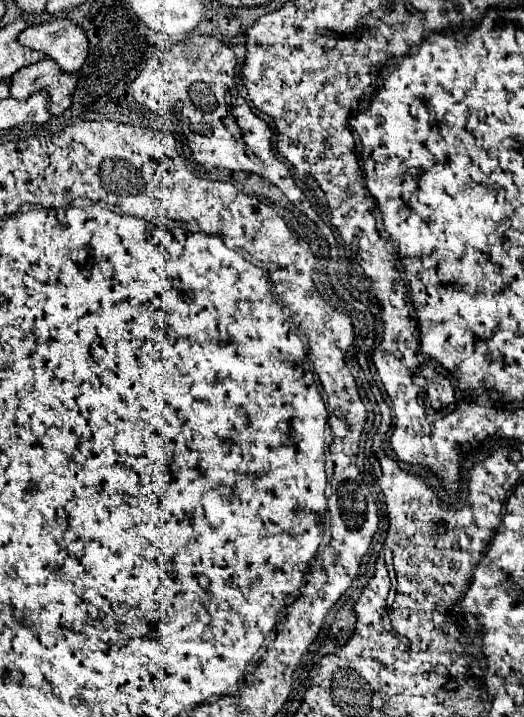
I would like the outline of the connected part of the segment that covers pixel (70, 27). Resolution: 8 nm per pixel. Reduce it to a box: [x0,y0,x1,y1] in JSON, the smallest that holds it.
[18,18,88,72]

